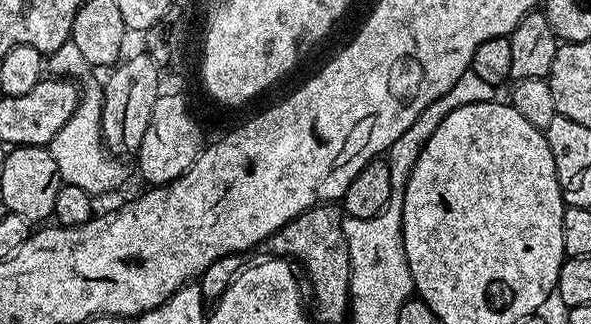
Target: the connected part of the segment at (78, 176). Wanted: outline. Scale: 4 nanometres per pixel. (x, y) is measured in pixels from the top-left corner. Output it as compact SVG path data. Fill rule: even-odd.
M99 82L83 84L80 104L74 109L74 117L70 117L70 121L58 129L50 144L54 165L58 165L61 180L78 185L78 189L86 189L86 193L93 197L114 190L124 179L124 167L120 164L123 162L117 156L108 154L104 138L100 135L103 100L104 92Z

